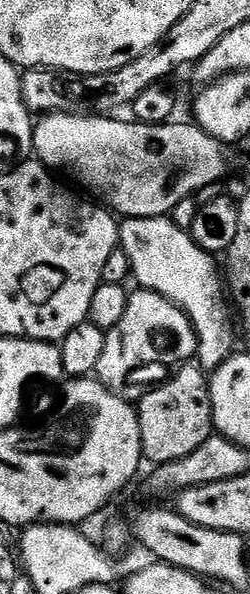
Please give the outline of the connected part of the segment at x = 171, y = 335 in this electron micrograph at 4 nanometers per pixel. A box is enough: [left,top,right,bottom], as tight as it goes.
[95,289,198,389]

